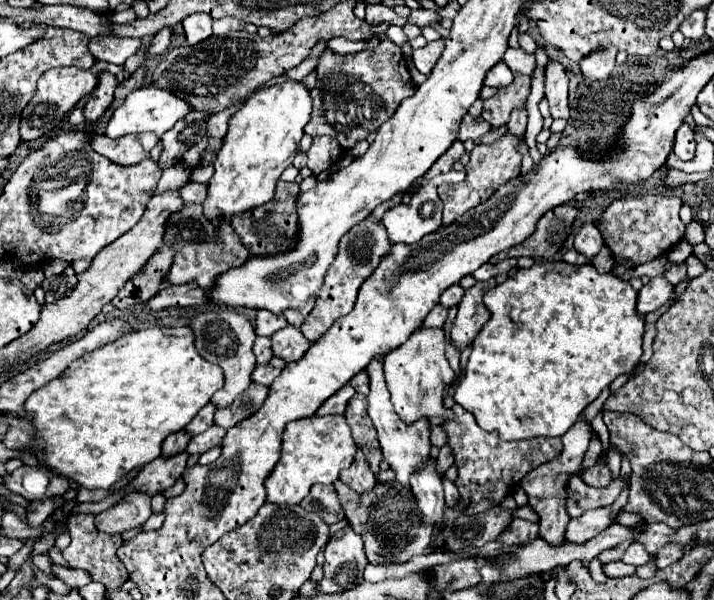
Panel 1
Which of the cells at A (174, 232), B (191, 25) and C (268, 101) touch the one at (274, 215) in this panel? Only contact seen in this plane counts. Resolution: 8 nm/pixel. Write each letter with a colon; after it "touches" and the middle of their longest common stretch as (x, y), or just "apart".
A: touches (238, 237)
B: apart
C: touches (259, 204)

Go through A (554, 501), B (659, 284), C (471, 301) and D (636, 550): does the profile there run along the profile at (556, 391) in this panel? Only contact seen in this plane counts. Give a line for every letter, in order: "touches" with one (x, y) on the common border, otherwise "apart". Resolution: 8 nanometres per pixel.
A: touches (571, 426)
B: touches (637, 306)
C: touches (486, 308)
D: apart

